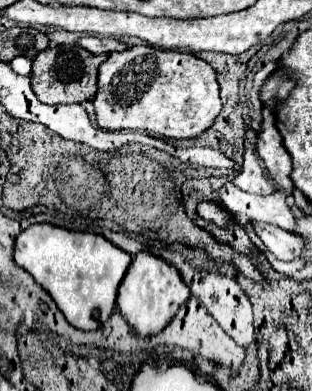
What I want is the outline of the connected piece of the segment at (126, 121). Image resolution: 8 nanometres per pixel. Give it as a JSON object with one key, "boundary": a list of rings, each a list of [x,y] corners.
{"boundary":[[[142,44],[142,46],[130,46],[122,52],[112,52],[110,58],[100,66],[100,70],[98,70],[98,92],[96,92],[96,98],[94,98],[94,108],[96,108],[98,124],[106,130],[140,130],[140,132],[148,132],[148,134],[160,134],[164,138],[194,138],[194,136],[200,136],[206,128],[210,128],[214,124],[214,118],[222,110],[222,102],[220,102],[220,88],[218,88],[218,82],[216,82],[216,72],[208,62],[204,62],[202,58],[196,58],[190,52],[164,50],[164,48],[154,48],[154,46]]]}

